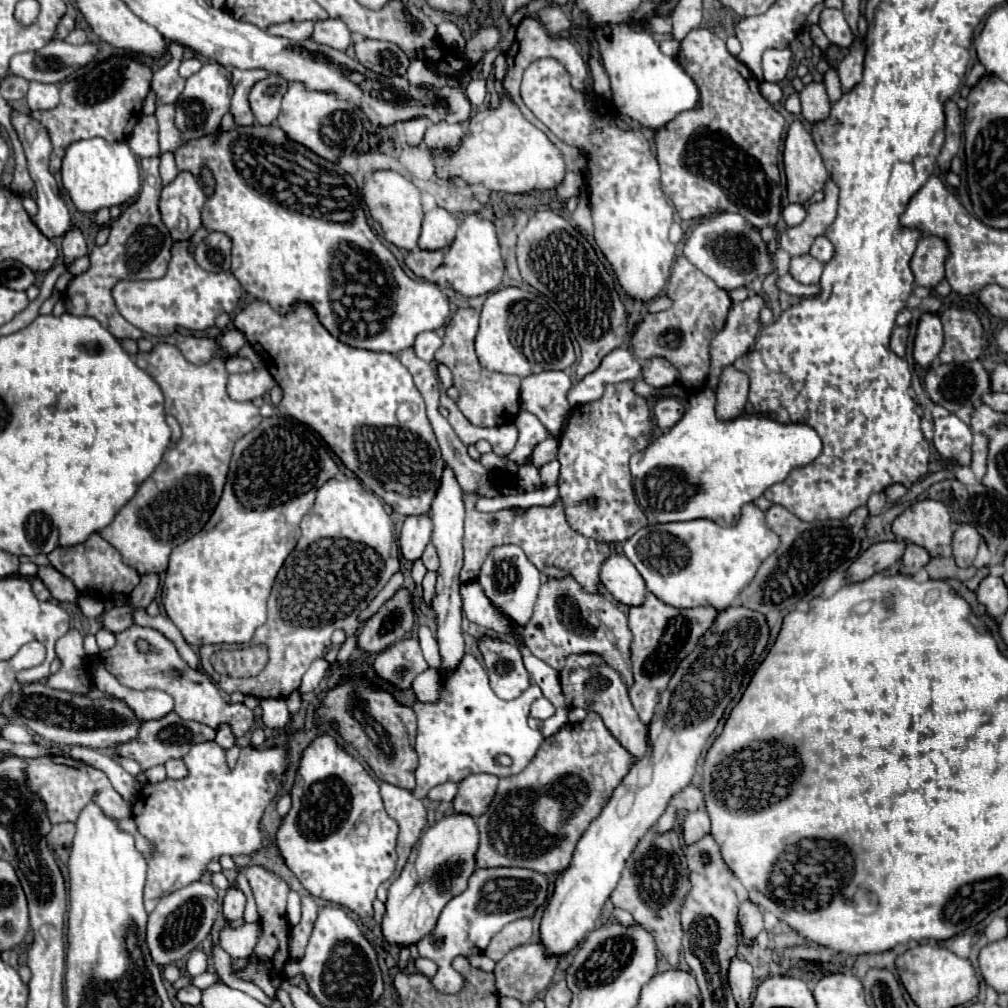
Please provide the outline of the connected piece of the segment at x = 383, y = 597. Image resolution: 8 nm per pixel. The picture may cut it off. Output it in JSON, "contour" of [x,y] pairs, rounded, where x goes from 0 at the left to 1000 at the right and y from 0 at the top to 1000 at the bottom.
{"contour":[[[396,566],[391,569],[383,581],[374,589],[373,593],[371,593],[370,596],[365,599],[365,603],[357,607],[357,615],[361,617],[371,610],[376,603],[399,581],[399,578],[400,568]]]}

